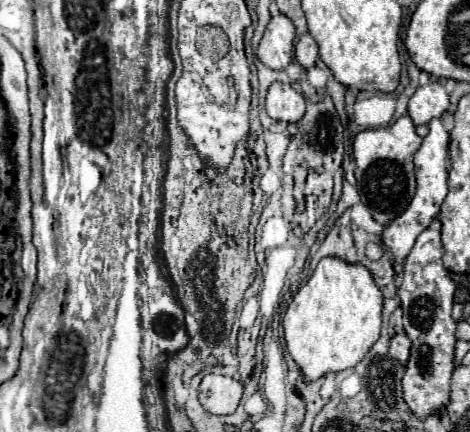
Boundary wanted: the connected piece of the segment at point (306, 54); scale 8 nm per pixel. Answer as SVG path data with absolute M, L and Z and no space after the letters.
M306 32L306 34L302 34L302 36L298 38L296 58L298 58L298 62L300 62L304 68L314 66L316 58L318 58L318 44L316 44L316 40L310 36L310 32Z

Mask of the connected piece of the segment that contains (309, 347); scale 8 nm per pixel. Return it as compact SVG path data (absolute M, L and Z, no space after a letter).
M326 256L318 262L314 274L296 292L282 320L286 348L300 366L306 382L328 372L352 368L364 358L380 336L382 300L382 290L366 266L350 264L338 256Z

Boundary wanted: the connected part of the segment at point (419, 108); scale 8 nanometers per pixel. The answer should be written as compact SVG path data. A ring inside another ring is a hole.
M430 82L414 92L408 102L408 114L416 126L428 124L432 118L440 118L450 106L450 96L440 82Z

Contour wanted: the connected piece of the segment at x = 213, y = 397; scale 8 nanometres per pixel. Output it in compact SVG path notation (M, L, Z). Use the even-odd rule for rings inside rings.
M206 374L200 382L200 402L210 414L232 414L242 398L242 382L220 376Z

